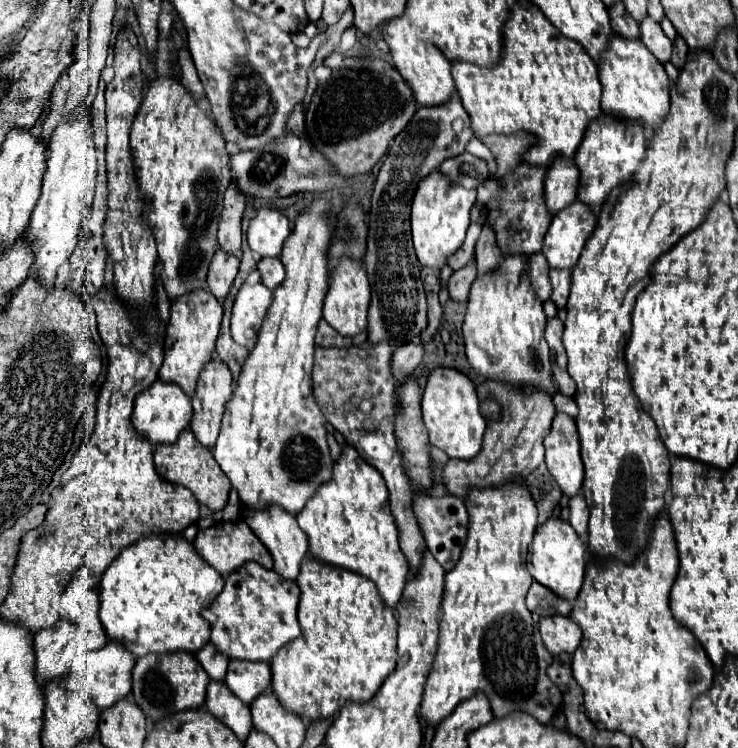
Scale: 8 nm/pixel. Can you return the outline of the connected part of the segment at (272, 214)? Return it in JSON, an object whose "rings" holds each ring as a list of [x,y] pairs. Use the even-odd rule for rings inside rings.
{"rings":[[[259,208],[247,228],[251,250],[261,256],[279,256],[285,238],[291,234],[289,220],[275,208]]]}

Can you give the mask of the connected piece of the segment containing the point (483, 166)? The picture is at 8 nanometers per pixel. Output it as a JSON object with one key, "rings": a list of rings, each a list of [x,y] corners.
{"rings":[[[463,152],[455,158],[449,158],[439,168],[445,176],[449,176],[455,184],[463,188],[479,188],[489,178],[489,166],[485,160]]]}

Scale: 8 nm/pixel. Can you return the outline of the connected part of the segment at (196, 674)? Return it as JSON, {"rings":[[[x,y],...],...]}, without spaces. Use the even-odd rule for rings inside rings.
{"rings":[[[171,652],[167,656],[143,656],[137,660],[133,668],[133,688],[131,698],[137,706],[153,720],[161,720],[173,712],[181,712],[185,708],[201,708],[205,702],[205,690],[209,684],[209,674],[197,662],[191,652]]]}

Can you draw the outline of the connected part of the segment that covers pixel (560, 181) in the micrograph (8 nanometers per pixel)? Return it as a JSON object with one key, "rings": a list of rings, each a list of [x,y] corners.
{"rings":[[[557,156],[545,178],[545,202],[551,214],[559,212],[561,208],[567,208],[567,204],[577,198],[577,186],[579,168],[575,166],[575,160]]]}

